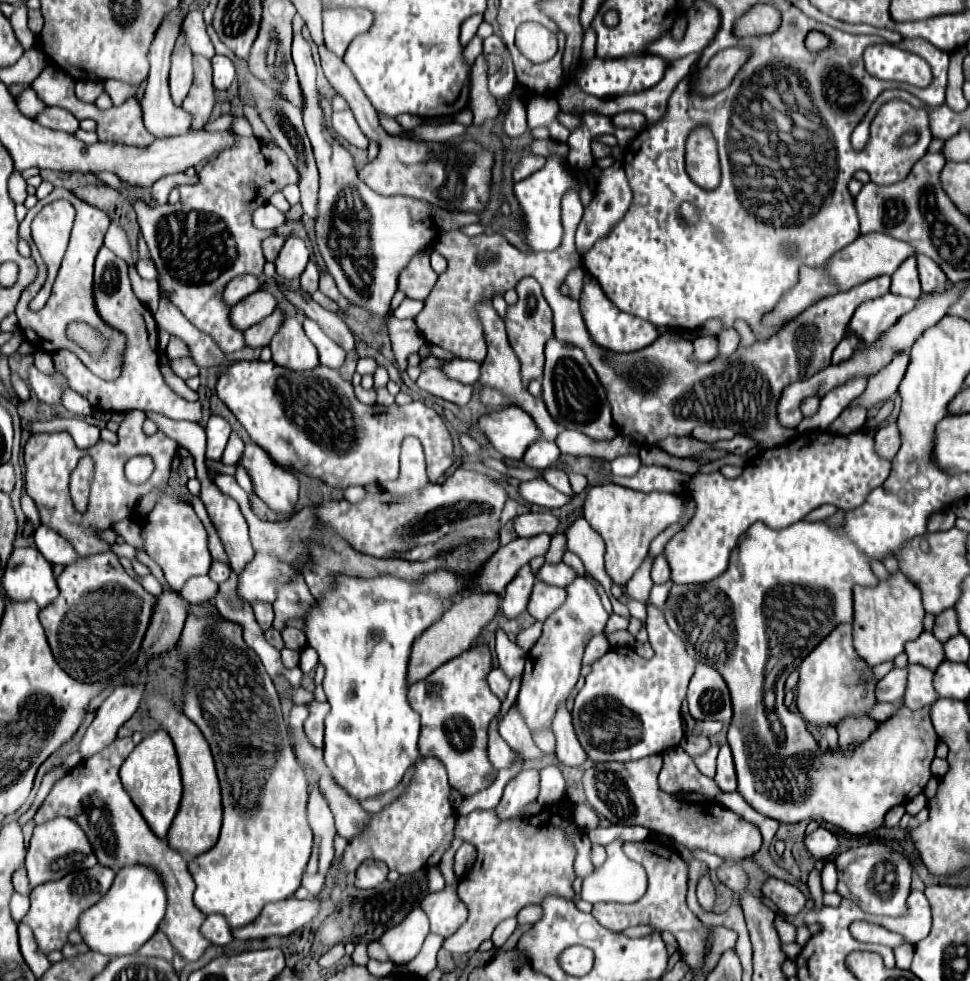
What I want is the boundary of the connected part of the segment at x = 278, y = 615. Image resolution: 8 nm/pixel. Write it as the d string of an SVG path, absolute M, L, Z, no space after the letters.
M295 574L291 584L277 588L277 600L273 602L273 608L275 608L273 628L281 630L285 626L285 620L291 616L303 618L311 606L313 606L313 596L309 594L309 588L303 576Z

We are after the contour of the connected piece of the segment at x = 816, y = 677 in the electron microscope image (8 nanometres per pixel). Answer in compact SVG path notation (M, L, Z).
M839 624L801 662L797 708L811 726L817 726L821 730L829 724L835 726L843 716L849 714L867 716L867 710L877 702L873 696L875 682L871 680L871 674L871 668L867 668L865 662L855 656L851 642L851 624Z

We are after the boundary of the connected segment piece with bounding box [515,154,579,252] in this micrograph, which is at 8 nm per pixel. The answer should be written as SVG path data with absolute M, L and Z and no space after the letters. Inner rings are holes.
M547 156L547 164L537 170L535 174L531 174L529 178L521 180L515 184L515 196L525 212L525 220L527 220L527 234L525 240L527 244L535 250L555 250L561 244L563 238L563 226L561 226L561 198L569 188L577 188L579 190L579 182L573 178L573 174L567 172L567 164L565 158L561 156Z

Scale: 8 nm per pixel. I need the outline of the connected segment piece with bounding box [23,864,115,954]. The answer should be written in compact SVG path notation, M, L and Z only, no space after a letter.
M97 864L97 866L89 868L89 870L71 872L61 880L45 882L45 884L39 884L37 888L33 888L33 892L31 892L31 908L29 908L27 916L23 918L23 924L31 926L41 952L49 954L51 950L61 950L63 944L67 944L67 934L77 928L79 914L83 910L87 910L89 906L97 904L105 896L105 892L113 884L113 878L115 878L113 870Z

